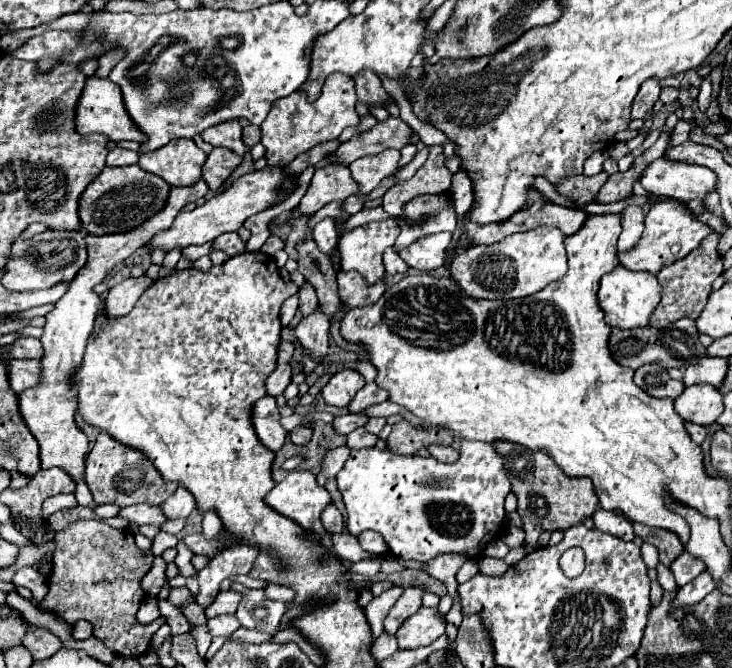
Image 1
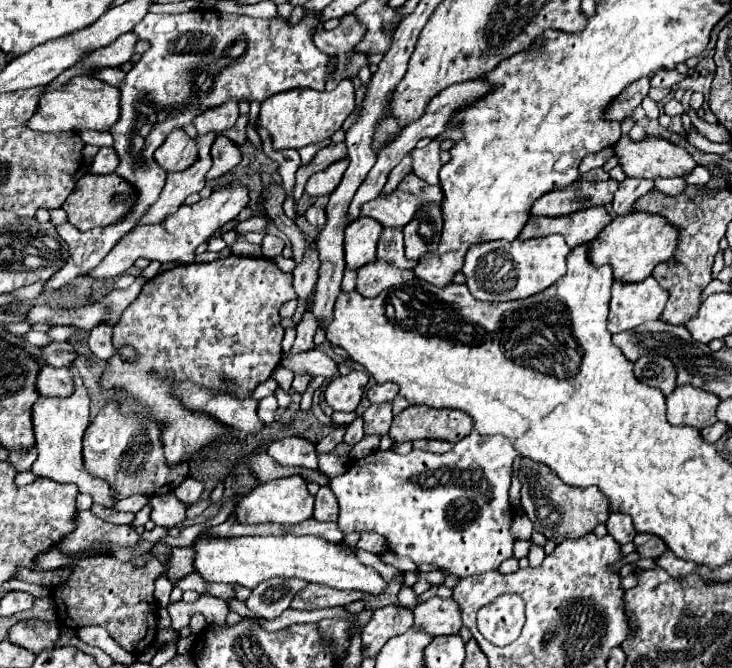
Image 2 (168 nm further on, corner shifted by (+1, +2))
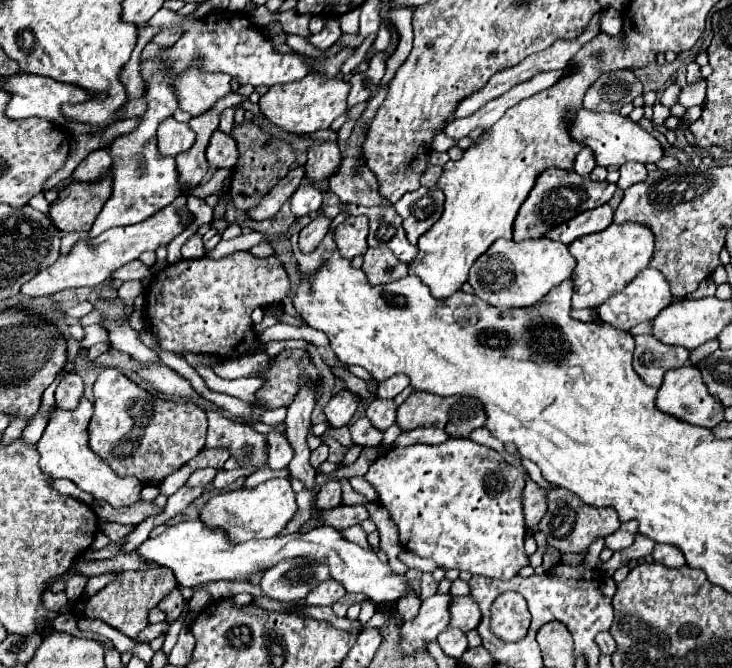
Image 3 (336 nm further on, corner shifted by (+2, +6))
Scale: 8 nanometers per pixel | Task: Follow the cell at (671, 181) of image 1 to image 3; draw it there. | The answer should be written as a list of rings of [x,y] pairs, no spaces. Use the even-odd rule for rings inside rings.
[[[582,108],[572,122],[570,134],[574,140],[580,140],[588,148],[594,150],[598,166],[622,166],[626,162],[650,164],[650,162],[658,162],[666,156],[664,148],[652,134],[648,134],[644,128],[640,128],[630,118],[624,118],[624,116],[612,114],[612,112],[590,112],[590,110]]]

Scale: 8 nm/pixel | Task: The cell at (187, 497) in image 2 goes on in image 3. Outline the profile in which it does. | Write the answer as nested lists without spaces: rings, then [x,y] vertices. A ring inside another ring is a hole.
[[[200,468],[196,472],[192,472],[192,476],[188,478],[186,486],[188,488],[196,488],[196,486],[206,486],[208,482],[212,482],[212,478],[216,476],[216,470],[214,468]]]

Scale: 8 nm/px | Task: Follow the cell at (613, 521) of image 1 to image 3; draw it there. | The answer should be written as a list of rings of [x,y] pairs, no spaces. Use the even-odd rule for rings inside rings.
[[[634,520],[622,522],[620,528],[616,532],[612,532],[612,536],[606,536],[606,546],[614,552],[622,550],[622,548],[628,548],[634,542],[636,532],[638,532],[638,522],[634,522]]]

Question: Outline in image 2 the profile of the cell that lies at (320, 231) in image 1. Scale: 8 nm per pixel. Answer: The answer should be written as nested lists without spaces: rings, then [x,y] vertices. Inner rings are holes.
[[[313,204],[303,212],[303,218],[313,226],[321,226],[321,224],[325,224],[325,210]]]

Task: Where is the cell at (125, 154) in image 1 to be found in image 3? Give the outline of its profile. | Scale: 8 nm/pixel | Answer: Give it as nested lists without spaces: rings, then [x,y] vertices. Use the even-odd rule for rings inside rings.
[[[100,148],[100,150],[94,150],[90,152],[80,164],[78,168],[74,170],[74,180],[96,180],[100,176],[104,176],[108,170],[110,170],[110,164],[112,164],[112,158],[108,154],[106,148]]]

